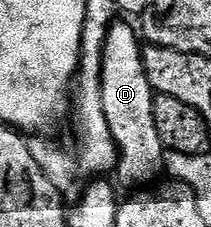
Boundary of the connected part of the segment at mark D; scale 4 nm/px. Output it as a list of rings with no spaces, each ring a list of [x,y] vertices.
[[[123,21],[113,23],[111,29],[106,33],[106,45],[102,53],[102,109],[106,113],[106,121],[109,122],[110,133],[115,139],[119,153],[115,176],[122,184],[128,187],[136,187],[132,189],[149,186],[160,177],[158,175],[163,167],[165,170],[166,148],[162,145],[158,135],[158,127],[154,120],[154,92],[146,77],[142,39],[140,43],[135,29]]]

